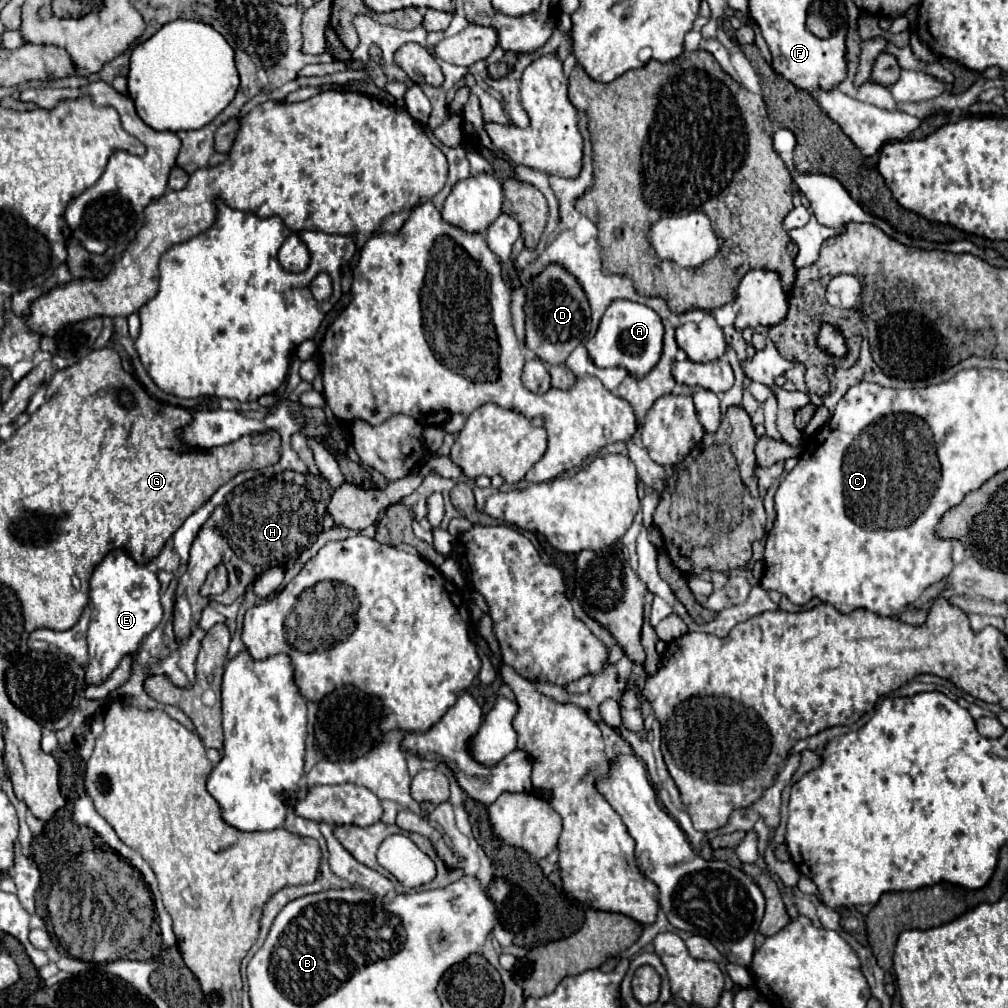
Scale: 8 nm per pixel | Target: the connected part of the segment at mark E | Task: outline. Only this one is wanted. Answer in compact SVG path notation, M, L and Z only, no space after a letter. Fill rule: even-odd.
M124 550L108 554L94 570L90 578L90 602L92 620L88 628L88 664L86 664L86 686L102 684L120 664L126 654L138 650L142 638L146 638L162 620L160 606L160 582L156 572L148 566L138 566ZM140 586L142 596L132 598L130 590Z

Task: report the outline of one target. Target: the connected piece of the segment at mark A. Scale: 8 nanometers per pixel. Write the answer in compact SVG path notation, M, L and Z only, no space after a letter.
M614 300L602 316L596 336L586 344L586 350L598 368L618 366L618 368L624 368L630 376L642 378L660 360L662 336L664 336L662 320L652 308L630 300Z

